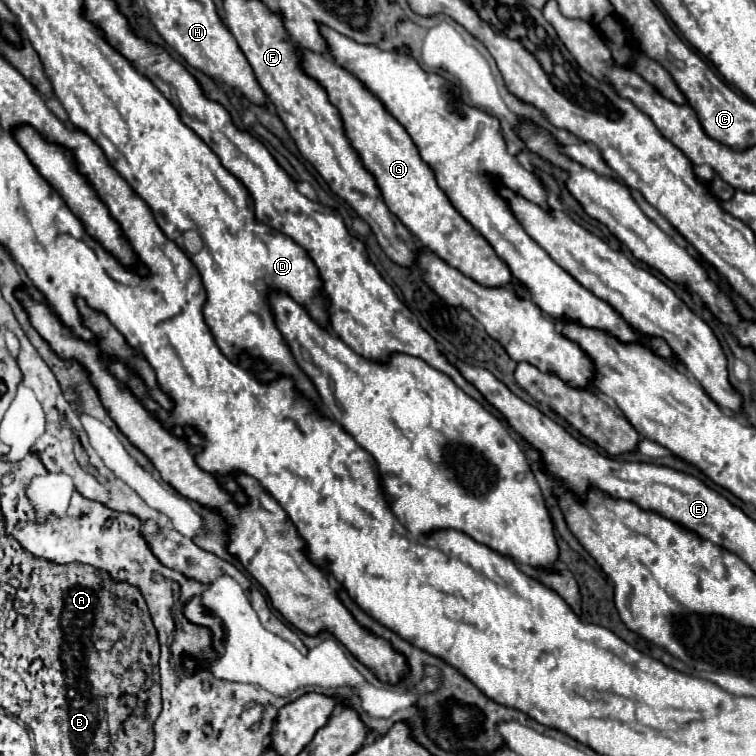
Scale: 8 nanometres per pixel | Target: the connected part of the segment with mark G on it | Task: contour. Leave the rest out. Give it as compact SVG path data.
M303 50L303 58L307 58L307 62L303 62L303 70L307 70L307 74L311 74L327 90L329 100L341 112L345 132L367 170L371 170L375 176L389 210L409 228L421 246L481 286L511 286L513 276L509 266L495 254L491 244L455 210L455 206L439 188L431 166L421 160L417 146L411 142L411 136L385 110L383 102L379 102L379 98L375 98L353 74L337 66L327 54Z

